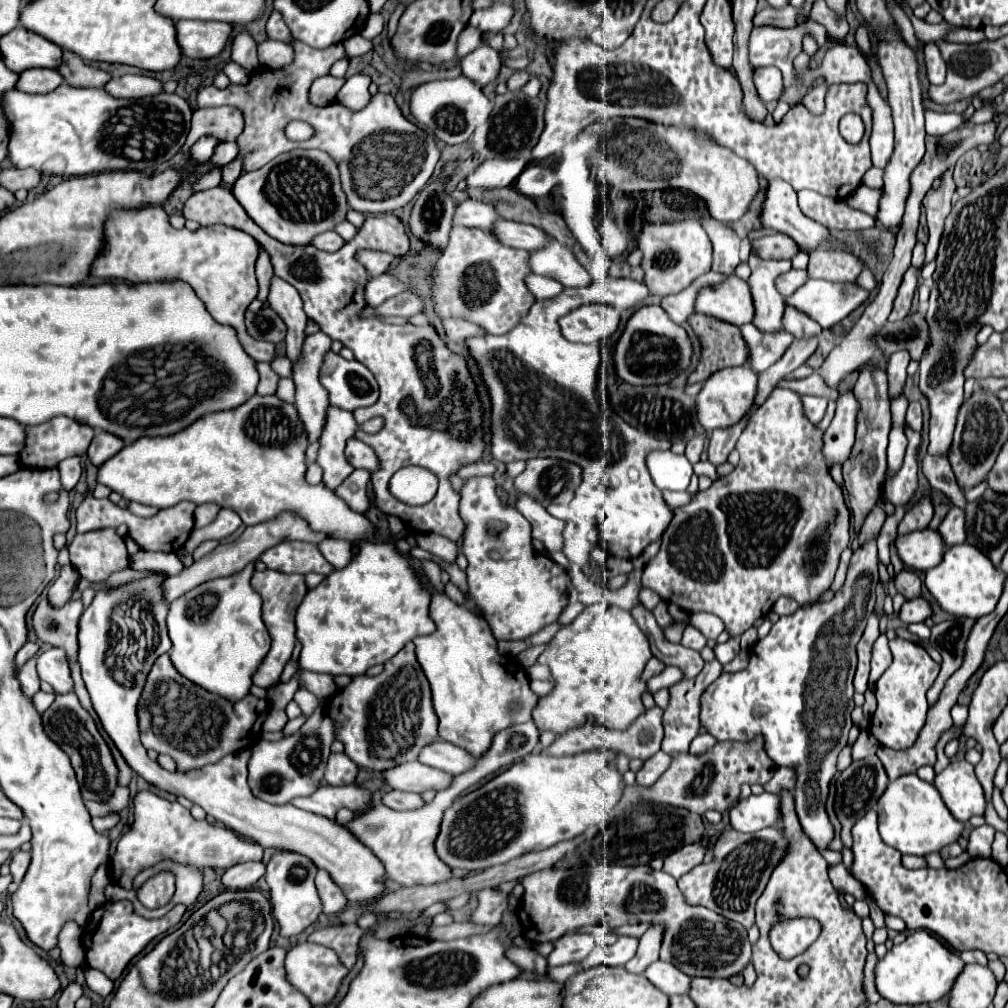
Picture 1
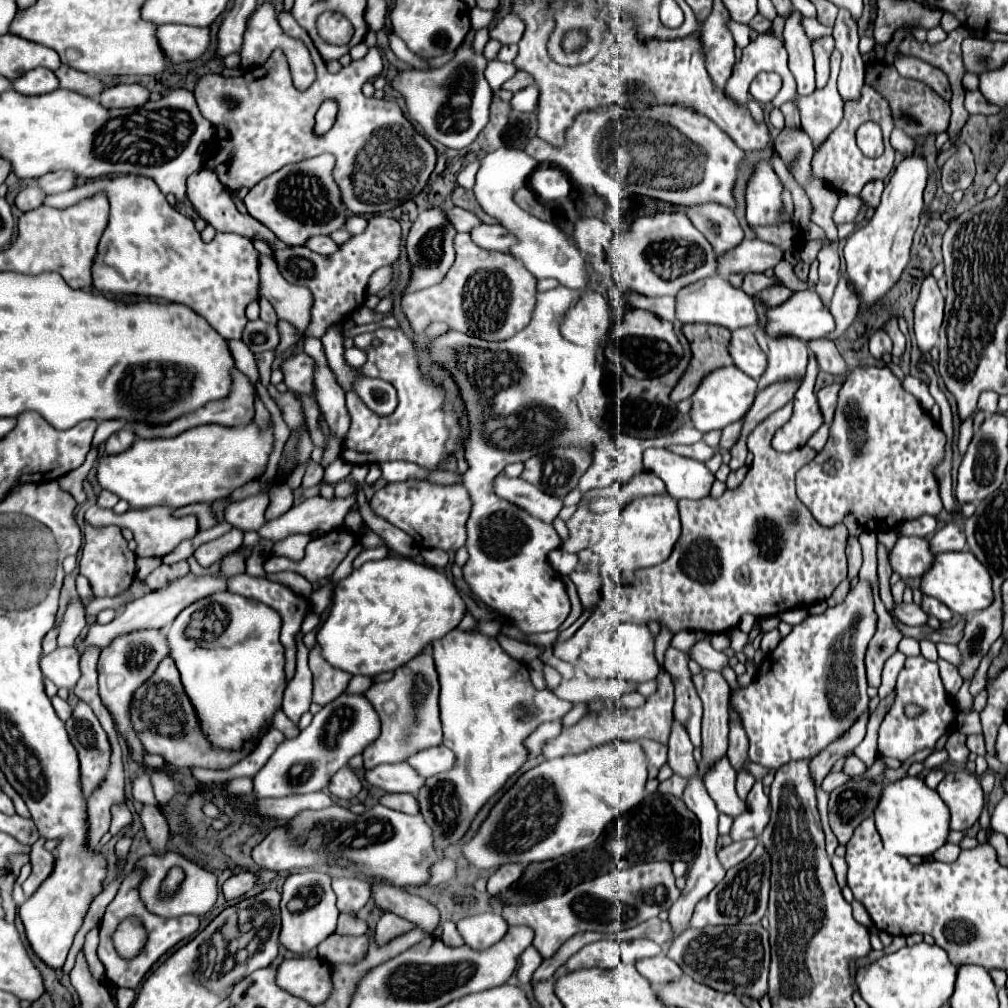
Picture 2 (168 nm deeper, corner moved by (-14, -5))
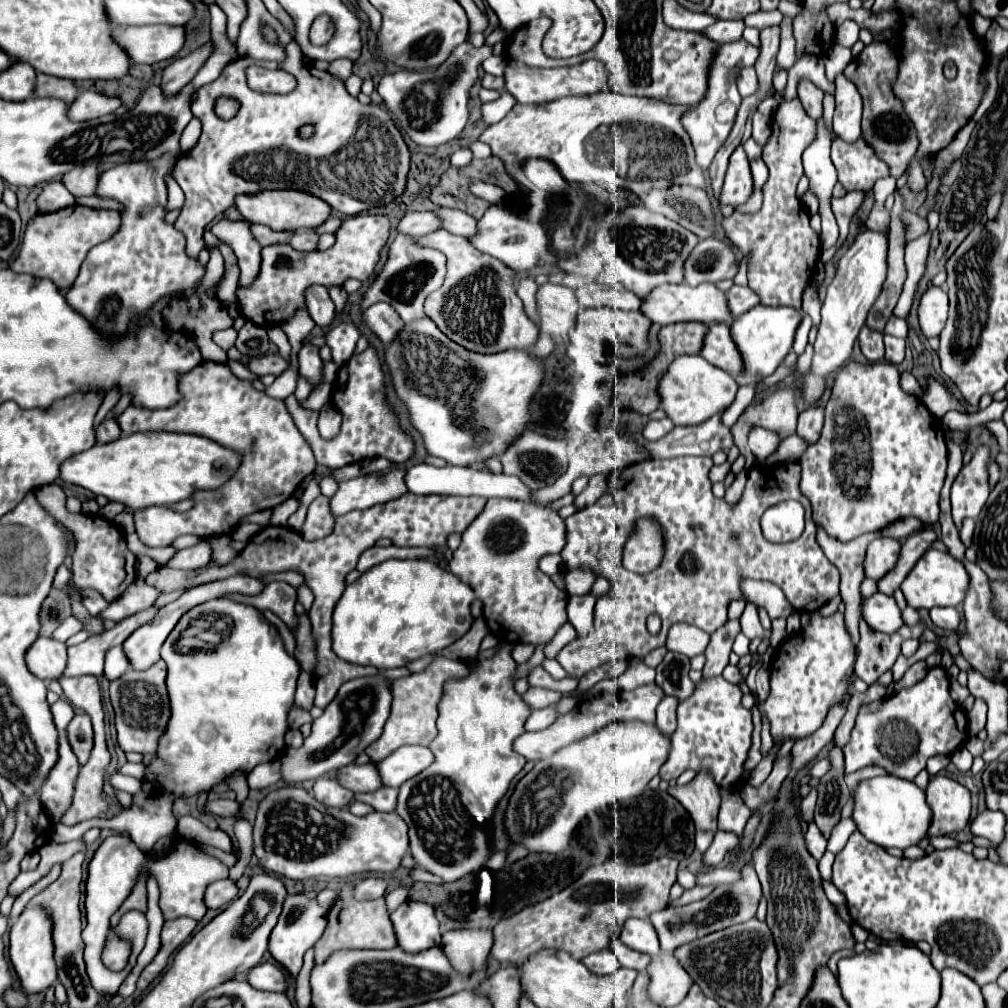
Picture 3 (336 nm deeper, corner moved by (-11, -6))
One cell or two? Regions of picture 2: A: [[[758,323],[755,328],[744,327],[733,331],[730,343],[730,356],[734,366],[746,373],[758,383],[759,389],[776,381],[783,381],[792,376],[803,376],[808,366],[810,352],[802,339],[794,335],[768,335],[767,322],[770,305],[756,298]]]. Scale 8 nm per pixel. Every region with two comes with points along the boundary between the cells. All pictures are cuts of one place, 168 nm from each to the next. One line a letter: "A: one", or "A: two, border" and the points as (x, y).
A: two, border (754, 329), (753, 334), (759, 347), (766, 355), (766, 368), (757, 382)

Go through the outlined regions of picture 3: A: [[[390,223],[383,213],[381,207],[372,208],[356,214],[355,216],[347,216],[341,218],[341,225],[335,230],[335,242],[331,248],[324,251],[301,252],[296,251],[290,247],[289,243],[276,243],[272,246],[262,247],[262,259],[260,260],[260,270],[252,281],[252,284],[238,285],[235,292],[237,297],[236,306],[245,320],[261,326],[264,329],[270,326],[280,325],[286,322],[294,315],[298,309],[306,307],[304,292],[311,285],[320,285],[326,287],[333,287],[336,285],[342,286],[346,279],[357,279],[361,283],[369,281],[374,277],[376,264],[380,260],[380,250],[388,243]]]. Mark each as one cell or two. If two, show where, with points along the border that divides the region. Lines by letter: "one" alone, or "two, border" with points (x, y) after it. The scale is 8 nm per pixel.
A: one

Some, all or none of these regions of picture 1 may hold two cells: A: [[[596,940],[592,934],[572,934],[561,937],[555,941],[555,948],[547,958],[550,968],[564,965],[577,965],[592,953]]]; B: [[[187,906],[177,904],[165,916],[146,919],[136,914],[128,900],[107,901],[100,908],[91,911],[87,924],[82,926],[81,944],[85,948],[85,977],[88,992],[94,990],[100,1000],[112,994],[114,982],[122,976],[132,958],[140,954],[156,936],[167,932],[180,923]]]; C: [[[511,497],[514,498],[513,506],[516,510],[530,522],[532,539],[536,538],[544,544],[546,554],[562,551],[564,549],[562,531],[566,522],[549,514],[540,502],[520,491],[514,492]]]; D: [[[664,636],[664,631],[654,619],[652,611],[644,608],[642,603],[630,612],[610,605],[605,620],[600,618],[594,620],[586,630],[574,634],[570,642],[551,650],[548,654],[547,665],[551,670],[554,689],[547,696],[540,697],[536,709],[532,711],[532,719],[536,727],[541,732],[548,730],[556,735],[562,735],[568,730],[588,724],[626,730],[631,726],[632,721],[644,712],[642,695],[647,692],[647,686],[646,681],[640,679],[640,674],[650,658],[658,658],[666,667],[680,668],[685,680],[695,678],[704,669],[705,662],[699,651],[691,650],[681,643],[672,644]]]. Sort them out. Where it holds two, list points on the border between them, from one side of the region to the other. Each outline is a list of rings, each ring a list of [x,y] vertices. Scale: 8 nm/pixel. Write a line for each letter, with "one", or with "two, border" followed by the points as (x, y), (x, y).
A: one
B: two, border (86, 966), (103, 972), (113, 980)
C: one
D: two, border (631, 611), (631, 616), (647, 638), (652, 657)

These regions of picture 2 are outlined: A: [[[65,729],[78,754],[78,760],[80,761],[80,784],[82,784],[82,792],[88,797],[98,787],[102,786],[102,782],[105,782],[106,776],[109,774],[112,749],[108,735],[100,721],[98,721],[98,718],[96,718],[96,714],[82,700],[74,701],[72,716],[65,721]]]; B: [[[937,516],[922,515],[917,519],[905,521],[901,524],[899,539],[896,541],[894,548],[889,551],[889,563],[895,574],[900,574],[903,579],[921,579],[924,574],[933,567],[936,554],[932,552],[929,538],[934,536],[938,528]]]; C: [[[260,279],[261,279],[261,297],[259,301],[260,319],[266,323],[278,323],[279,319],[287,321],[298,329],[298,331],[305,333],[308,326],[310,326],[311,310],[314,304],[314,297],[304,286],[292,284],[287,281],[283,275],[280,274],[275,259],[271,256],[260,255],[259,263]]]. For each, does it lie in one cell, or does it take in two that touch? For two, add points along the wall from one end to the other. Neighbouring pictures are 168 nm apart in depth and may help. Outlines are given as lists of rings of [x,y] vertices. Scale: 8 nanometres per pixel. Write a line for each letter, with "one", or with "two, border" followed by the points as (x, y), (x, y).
A: one
B: two, border (899, 535), (926, 536), (928, 538)
C: two, border (261, 296), (271, 304), (278, 320)

